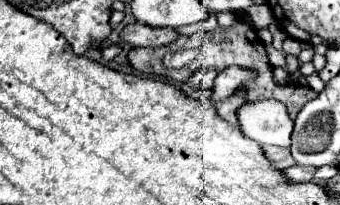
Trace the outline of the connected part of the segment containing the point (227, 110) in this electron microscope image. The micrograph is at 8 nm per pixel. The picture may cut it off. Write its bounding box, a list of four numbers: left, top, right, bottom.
[215,87,245,128]

